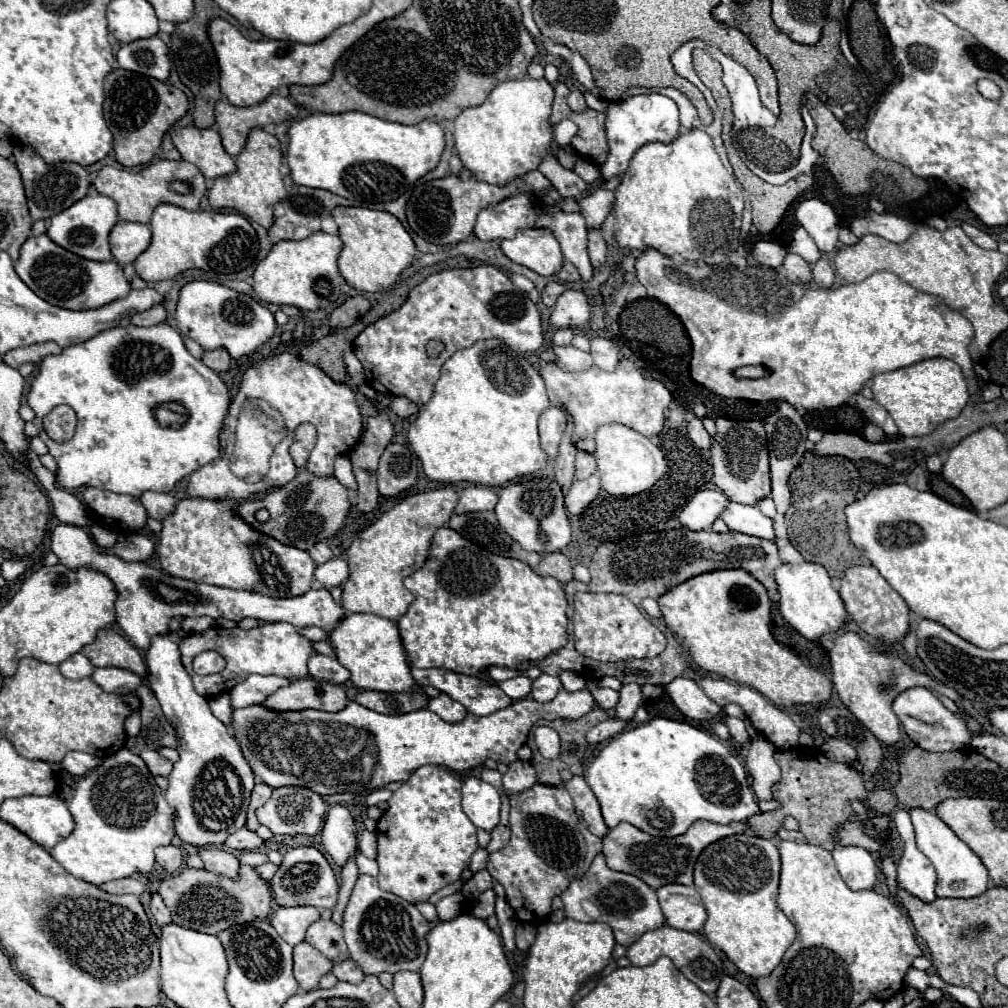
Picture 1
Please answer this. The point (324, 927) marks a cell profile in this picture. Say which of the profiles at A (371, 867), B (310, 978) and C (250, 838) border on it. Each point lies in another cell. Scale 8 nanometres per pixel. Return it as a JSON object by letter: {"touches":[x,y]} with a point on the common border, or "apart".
{"A":"apart","B":{"touches":[320,951]},"C":"apart"}

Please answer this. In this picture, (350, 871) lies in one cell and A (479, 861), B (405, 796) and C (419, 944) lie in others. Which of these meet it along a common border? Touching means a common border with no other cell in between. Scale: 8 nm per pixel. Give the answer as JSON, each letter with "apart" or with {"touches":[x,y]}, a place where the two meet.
{"A":"apart","B":"apart","C":{"touches":[349,899]}}

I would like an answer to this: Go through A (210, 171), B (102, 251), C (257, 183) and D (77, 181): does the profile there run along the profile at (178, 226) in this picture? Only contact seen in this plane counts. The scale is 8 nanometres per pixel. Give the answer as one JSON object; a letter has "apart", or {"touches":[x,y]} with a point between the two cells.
{"A":"apart","B":"apart","C":{"touches":[221,210]},"D":"apart"}

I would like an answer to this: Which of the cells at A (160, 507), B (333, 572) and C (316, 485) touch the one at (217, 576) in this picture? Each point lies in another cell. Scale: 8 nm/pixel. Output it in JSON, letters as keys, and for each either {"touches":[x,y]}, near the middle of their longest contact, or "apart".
{"A":{"touches":[170,512]},"B":{"touches":[312,577]},"C":{"touches":[263,533]}}

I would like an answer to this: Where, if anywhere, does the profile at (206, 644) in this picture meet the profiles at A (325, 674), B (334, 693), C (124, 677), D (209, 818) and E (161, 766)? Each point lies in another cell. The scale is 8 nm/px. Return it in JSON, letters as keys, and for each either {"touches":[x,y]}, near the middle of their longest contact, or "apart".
{"A":{"touches":[307,662]},"B":{"touches":[299,678]},"C":"apart","D":{"touches":[188,672]},"E":"apart"}

